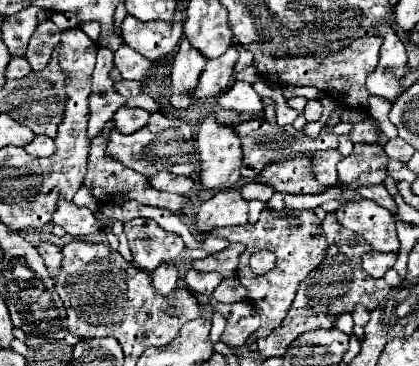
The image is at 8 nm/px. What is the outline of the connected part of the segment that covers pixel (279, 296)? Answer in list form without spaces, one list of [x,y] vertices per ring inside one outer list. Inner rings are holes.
[[[264,208],[260,214],[260,220],[256,224],[214,228],[210,232],[210,236],[244,244],[244,252],[240,254],[240,264],[236,270],[236,276],[238,276],[240,284],[248,290],[248,302],[254,306],[254,310],[260,314],[260,320],[262,320],[260,328],[254,334],[250,334],[250,338],[242,344],[246,348],[252,346],[256,340],[266,338],[284,320],[298,284],[302,282],[304,276],[308,276],[308,272],[312,272],[324,260],[326,250],[328,250],[328,242],[322,234],[320,220],[312,210],[292,210],[286,216],[280,216],[276,210]],[[260,250],[270,250],[276,256],[276,266],[262,276],[252,276],[248,260],[254,252],[260,252]]]

